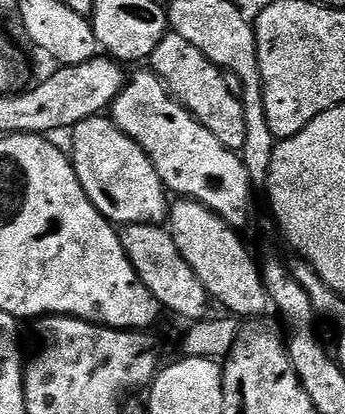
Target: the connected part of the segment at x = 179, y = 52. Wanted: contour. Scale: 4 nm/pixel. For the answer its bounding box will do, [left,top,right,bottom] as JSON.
[149,33,245,153]

